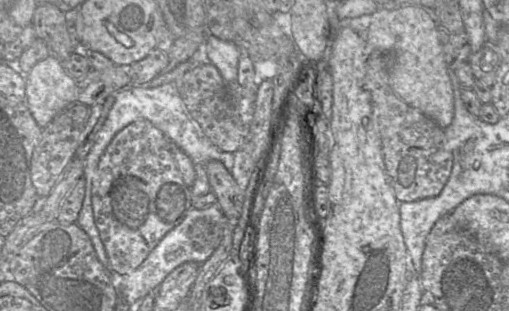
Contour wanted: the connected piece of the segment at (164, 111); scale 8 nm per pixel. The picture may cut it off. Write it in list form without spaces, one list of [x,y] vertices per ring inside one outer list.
[[[173,83],[163,84],[154,88],[130,85],[118,91],[115,94],[114,104],[109,111],[102,128],[97,133],[94,144],[85,159],[83,172],[83,177],[85,179],[85,196],[76,221],[78,226],[89,236],[98,259],[111,275],[113,270],[110,260],[94,222],[91,200],[92,182],[96,174],[100,158],[115,135],[126,126],[139,120],[151,122],[155,127],[161,130],[176,147],[181,149],[190,157],[196,173],[195,181],[190,187],[192,199],[206,195],[211,191],[211,186],[205,170],[205,166],[209,161],[216,160],[223,163],[229,172],[231,172],[234,165],[234,153],[223,152],[219,150],[204,135],[199,125],[194,121],[187,111],[184,102]]]

